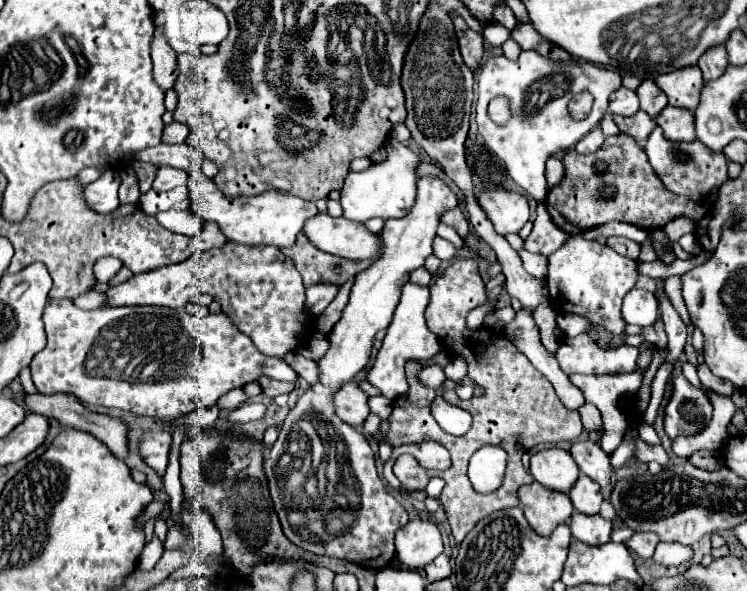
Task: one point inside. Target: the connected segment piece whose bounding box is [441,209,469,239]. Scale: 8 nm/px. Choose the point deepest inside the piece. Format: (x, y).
(456, 219)

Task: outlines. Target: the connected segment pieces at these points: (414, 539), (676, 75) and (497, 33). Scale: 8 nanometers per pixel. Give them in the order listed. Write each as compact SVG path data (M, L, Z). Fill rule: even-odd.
M409 521L395 535L397 559L409 569L423 569L443 553L443 541L437 525L431 521Z
M697 65L679 69L679 71L673 71L673 73L657 75L655 83L667 95L671 105L685 107L689 111L697 109L697 103L699 103L699 97L701 97L701 87L703 87L701 71L699 71Z
M487 25L483 29L483 39L493 47L501 47L509 39L509 33L511 31L507 27L503 27L503 25Z

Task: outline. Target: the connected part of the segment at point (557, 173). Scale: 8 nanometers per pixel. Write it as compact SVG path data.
M549 157L547 159L547 183L549 183L549 189L553 185L557 185L561 181L561 177L563 177L563 163L561 163L561 159Z

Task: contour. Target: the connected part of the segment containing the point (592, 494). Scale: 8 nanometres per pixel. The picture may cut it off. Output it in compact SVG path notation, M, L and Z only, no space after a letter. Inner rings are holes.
M579 475L577 483L569 491L569 497L573 501L573 507L585 515L599 513L599 505L603 501L599 483L593 483L593 479L589 479L587 475Z

